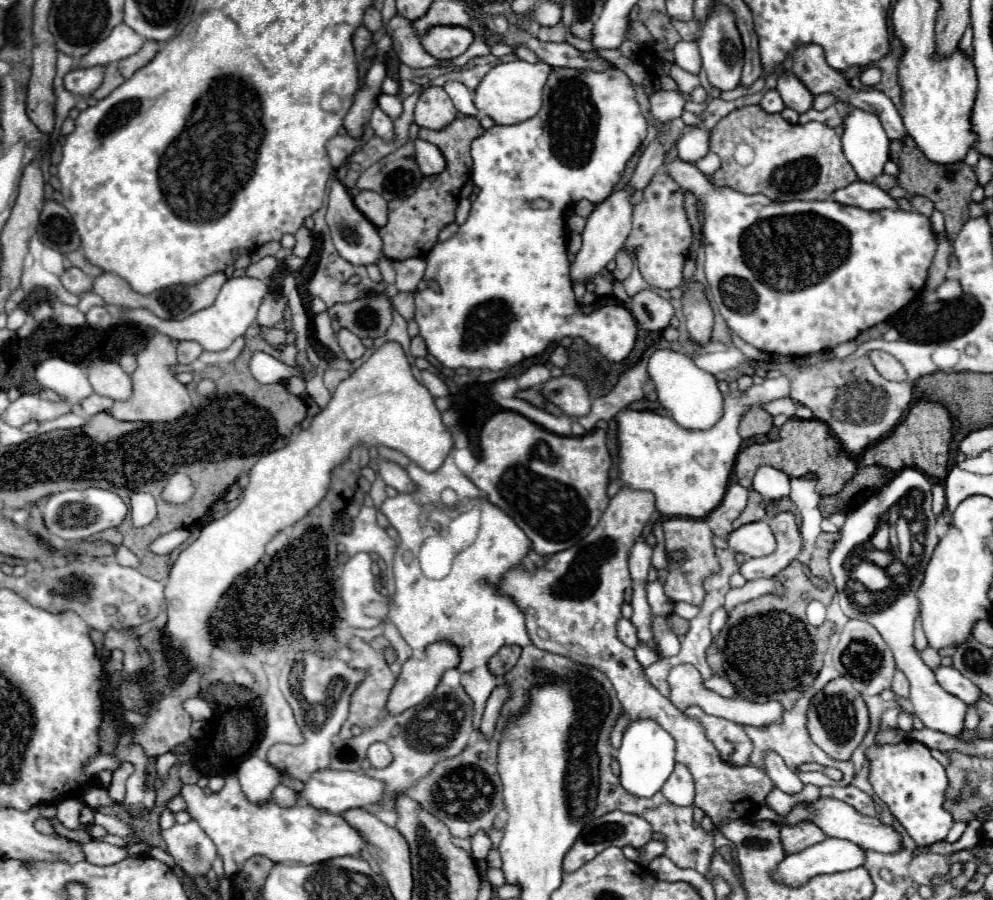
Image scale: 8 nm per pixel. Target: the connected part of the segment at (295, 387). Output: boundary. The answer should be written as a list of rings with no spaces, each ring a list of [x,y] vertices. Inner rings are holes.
[[[293,376],[293,378],[285,380],[285,386],[287,386],[289,392],[293,392],[295,396],[299,396],[299,398],[307,398],[307,392],[305,392],[305,380],[303,380],[303,378]]]

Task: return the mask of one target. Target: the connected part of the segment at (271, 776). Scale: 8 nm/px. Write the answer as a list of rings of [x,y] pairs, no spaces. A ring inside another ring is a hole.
[[[249,756],[237,768],[237,778],[251,802],[265,802],[271,798],[273,788],[281,782],[281,772],[259,756]]]

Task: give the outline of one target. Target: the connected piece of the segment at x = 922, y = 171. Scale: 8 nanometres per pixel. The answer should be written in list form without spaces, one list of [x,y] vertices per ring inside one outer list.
[[[903,136],[891,142],[891,150],[895,156],[895,164],[899,166],[899,186],[907,192],[907,194],[923,194],[927,196],[935,208],[945,216],[945,230],[949,240],[955,240],[961,226],[969,220],[969,202],[971,202],[971,192],[977,186],[977,176],[973,172],[971,166],[967,166],[965,162],[957,162],[957,164],[933,164],[925,158],[925,154],[917,148],[917,144],[913,142],[911,136]]]

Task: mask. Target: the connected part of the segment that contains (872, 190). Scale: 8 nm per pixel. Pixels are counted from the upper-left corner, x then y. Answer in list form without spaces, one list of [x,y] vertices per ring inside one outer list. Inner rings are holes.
[[[853,182],[837,192],[833,192],[833,200],[847,206],[857,206],[863,210],[883,210],[883,208],[897,208],[897,202],[879,186],[869,182]]]

